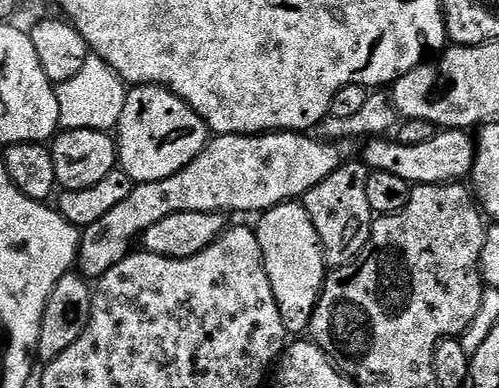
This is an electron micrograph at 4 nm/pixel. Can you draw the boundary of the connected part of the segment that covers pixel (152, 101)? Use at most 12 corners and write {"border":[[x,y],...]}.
{"border":[[138,85],[114,130],[133,183],[170,179],[210,130],[162,85]]}

